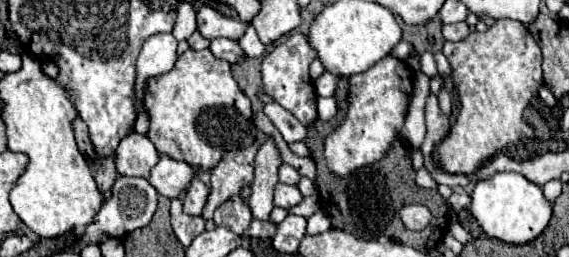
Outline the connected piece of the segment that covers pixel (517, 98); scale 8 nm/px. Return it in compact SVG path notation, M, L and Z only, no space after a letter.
M499 19L487 31L471 31L461 41L447 41L443 47L445 57L449 59L453 73L453 85L459 93L461 111L451 127L449 135L437 145L433 159L445 173L463 173L471 175L479 167L483 167L493 155L507 149L509 145L519 145L525 139L535 139L533 127L523 119L523 111L529 101L537 95L539 87L543 85L543 71L541 71L541 49L527 31L527 27L513 19Z

